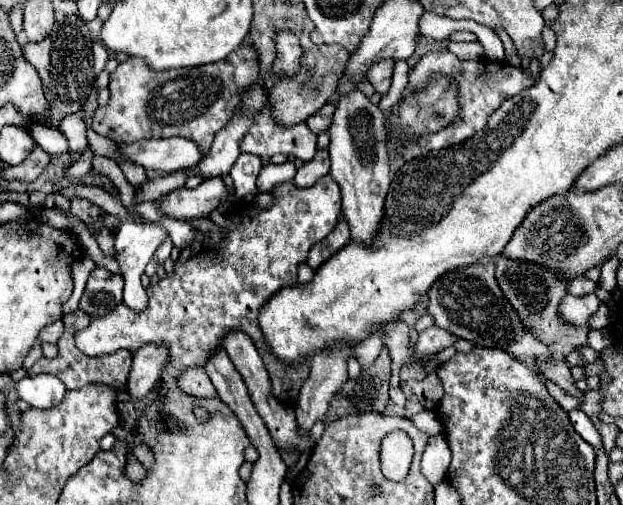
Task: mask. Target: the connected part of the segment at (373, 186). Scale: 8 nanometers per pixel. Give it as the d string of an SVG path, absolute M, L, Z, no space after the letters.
M352 91L338 101L334 123L328 133L328 151L332 159L330 175L342 189L342 213L350 223L352 239L368 243L376 235L376 227L384 211L384 197L390 187L390 157L386 149L388 129L384 113L378 105L372 105L364 93Z

